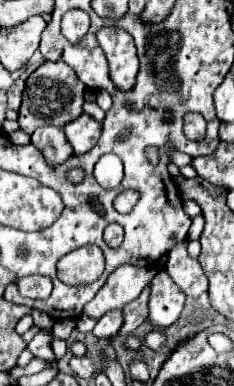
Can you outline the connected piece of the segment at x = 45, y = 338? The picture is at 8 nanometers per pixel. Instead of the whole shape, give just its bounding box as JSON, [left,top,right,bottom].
[27,329,55,361]

